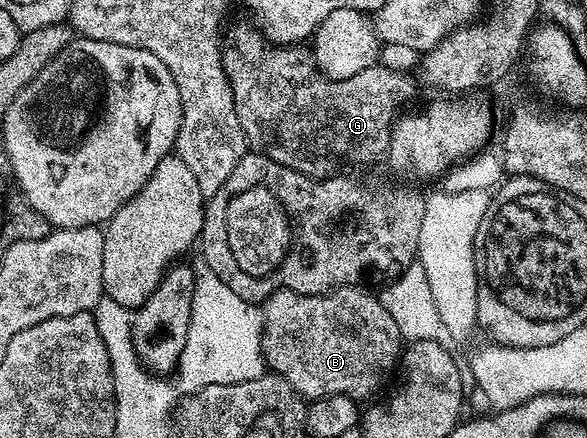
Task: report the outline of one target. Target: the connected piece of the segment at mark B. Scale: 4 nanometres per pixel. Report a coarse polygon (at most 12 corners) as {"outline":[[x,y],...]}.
{"outline":[[363,286],[279,288],[263,358],[308,402],[370,401],[401,359]]}

